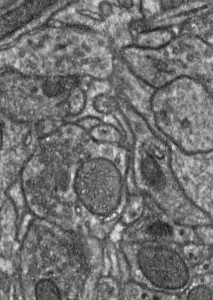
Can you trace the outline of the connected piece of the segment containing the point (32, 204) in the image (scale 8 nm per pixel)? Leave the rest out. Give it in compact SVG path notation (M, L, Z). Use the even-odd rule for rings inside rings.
M65 123L48 136L42 136L39 143L23 166L19 178L27 208L38 218L48 220L76 236L91 236L105 241L120 222L128 203L126 172L131 159L131 151L121 144L98 142L78 124Z

